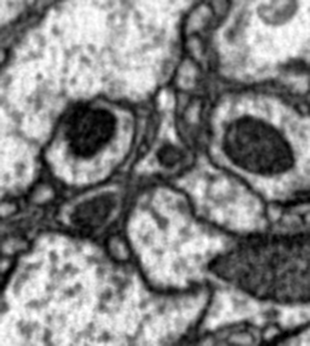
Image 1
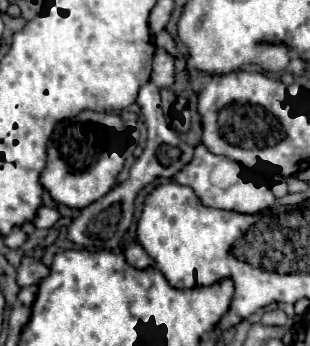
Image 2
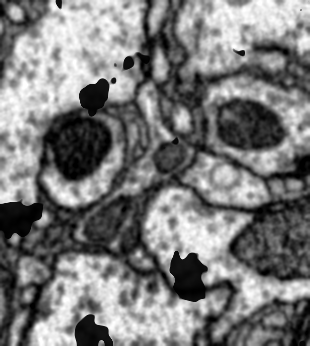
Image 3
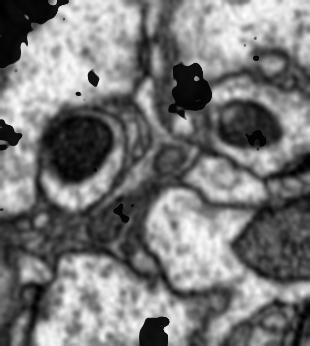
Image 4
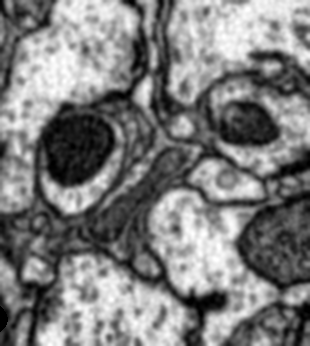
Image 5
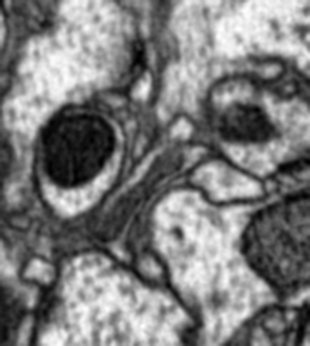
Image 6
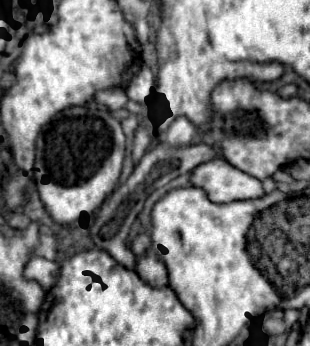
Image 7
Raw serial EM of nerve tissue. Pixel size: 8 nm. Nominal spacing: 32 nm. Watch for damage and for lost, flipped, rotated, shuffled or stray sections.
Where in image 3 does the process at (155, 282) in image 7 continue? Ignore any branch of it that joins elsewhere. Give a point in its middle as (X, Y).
(137, 257)

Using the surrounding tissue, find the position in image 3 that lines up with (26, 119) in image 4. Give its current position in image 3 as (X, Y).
(26, 119)

